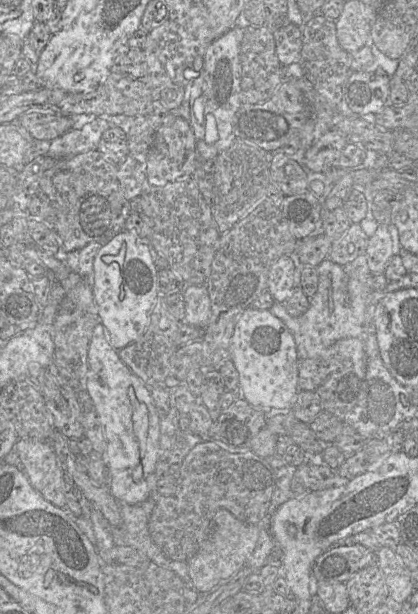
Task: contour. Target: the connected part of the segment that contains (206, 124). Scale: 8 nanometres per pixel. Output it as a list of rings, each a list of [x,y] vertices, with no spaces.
[[[235,26],[221,35],[219,38],[214,40],[206,49],[205,54],[203,55],[203,64],[202,68],[199,71],[198,75],[193,78],[188,83],[188,96],[190,101],[190,126],[193,131],[193,135],[196,139],[196,147],[197,147],[197,166],[198,161],[211,161],[216,158],[221,152],[226,150],[234,141],[234,125],[235,125],[235,116],[242,105],[241,101],[241,64],[240,64],[240,41],[241,41],[241,29],[239,26]]]

